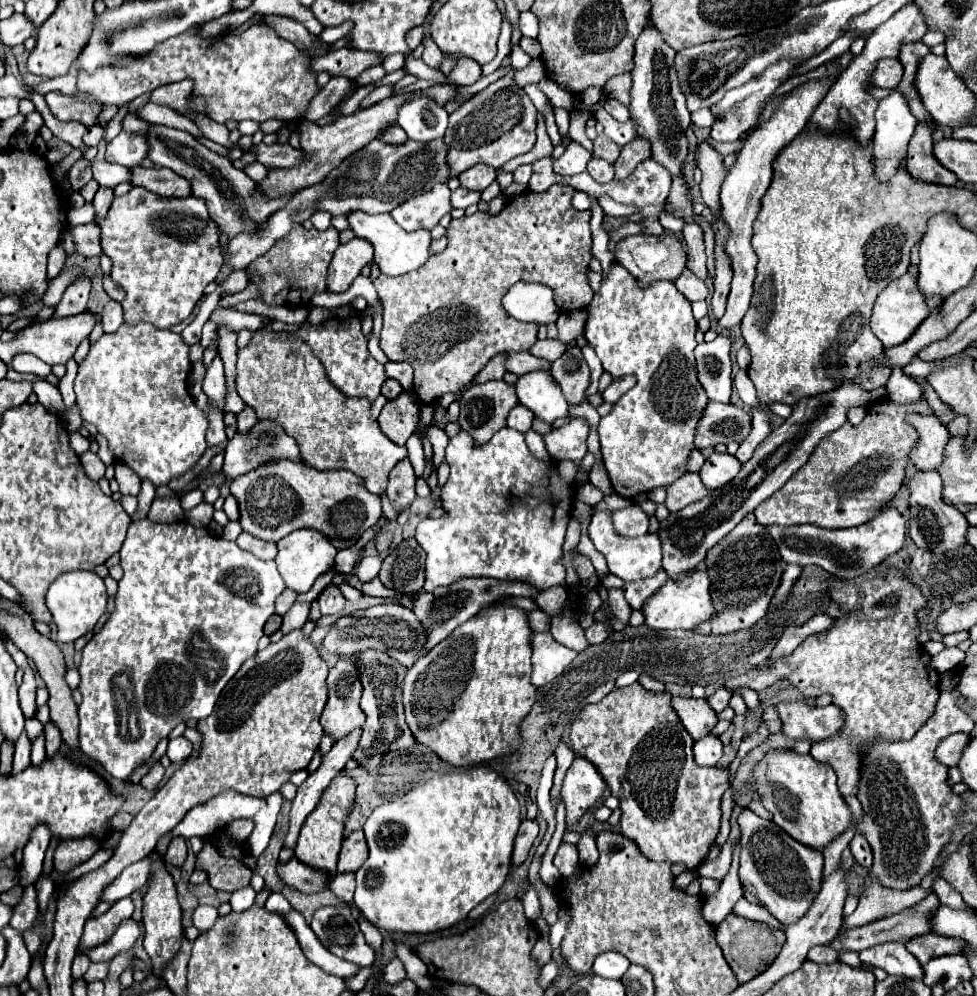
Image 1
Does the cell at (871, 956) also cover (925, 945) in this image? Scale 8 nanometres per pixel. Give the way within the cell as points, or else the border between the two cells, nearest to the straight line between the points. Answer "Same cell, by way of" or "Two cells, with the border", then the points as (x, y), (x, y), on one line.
Two cells, with the border (905, 944), (906, 948), (908, 949), (908, 952), (910, 952), (910, 954), (913, 954), (918, 959), (918, 962), (920, 962), (920, 964), (922, 965)

